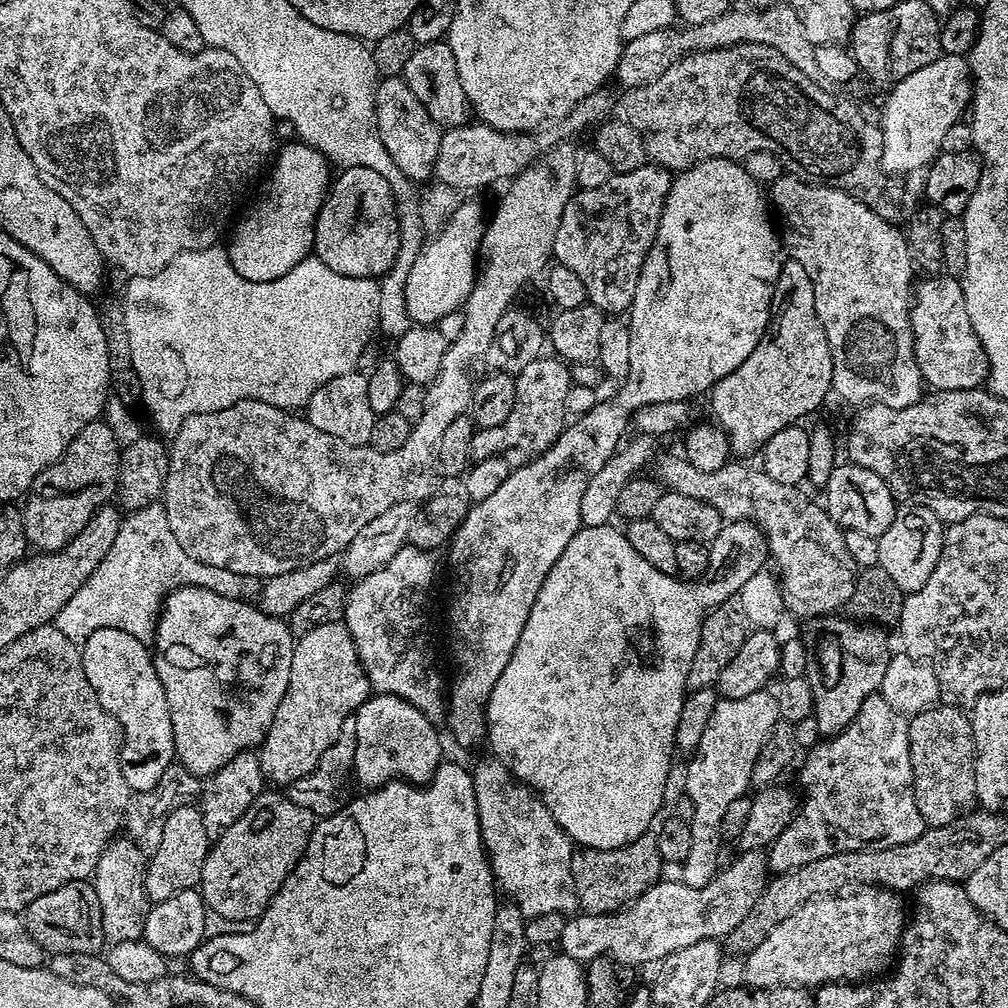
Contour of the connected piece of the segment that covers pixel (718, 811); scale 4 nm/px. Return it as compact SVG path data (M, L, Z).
M771 691L746 694L746 698L717 699L714 714L706 722L702 742L691 753L684 772L683 791L693 799L693 814L687 821L690 828L690 852L679 865L679 879L686 886L704 887L716 879L720 862L720 838L726 806L732 799L745 795L752 784L754 761L758 750L770 734L770 726L781 719L778 702Z

